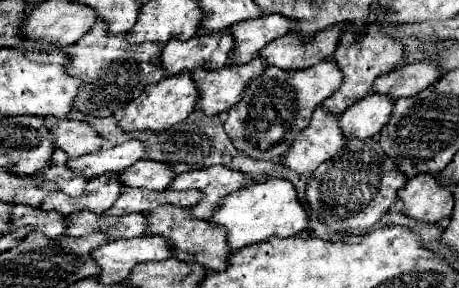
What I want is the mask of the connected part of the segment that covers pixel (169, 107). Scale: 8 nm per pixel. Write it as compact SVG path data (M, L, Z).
M180 73L174 77L166 77L160 83L148 87L144 95L128 103L124 117L118 121L118 127L126 133L130 131L168 131L172 125L184 121L192 111L198 101L198 89L190 77L190 73Z

